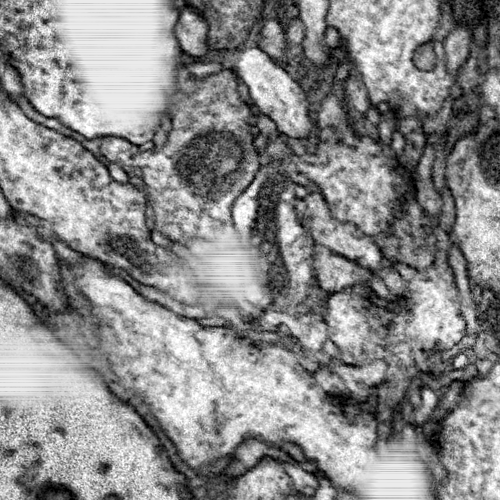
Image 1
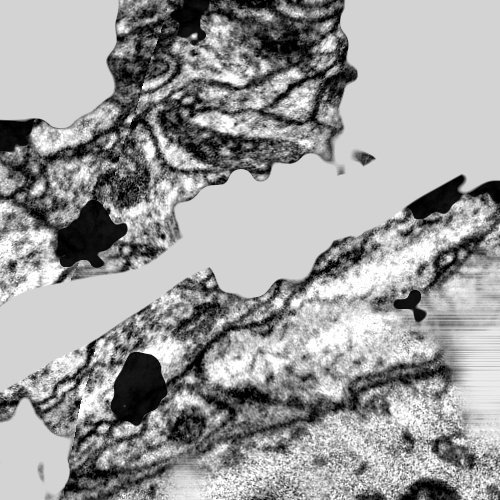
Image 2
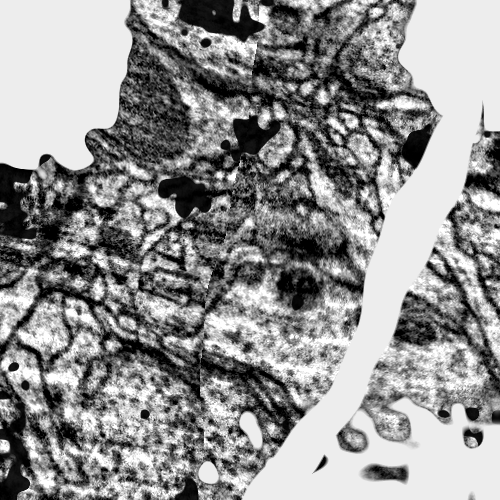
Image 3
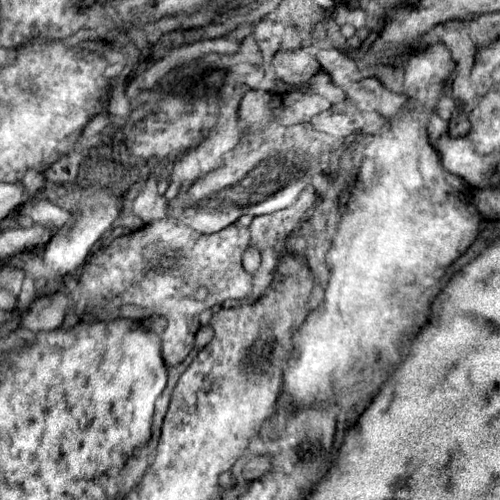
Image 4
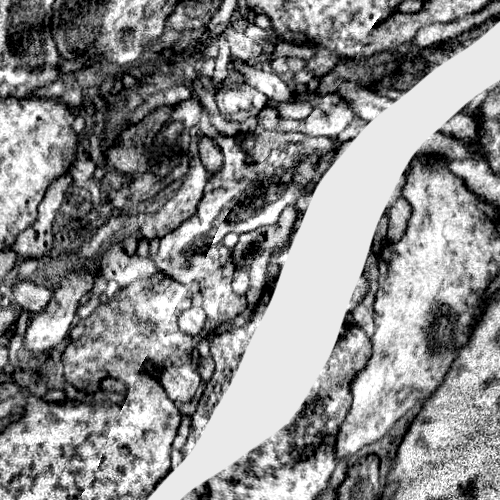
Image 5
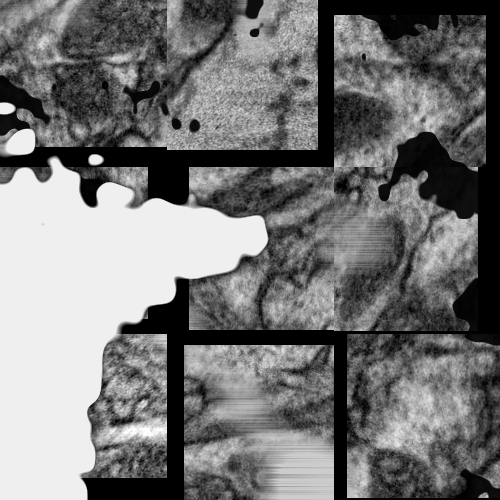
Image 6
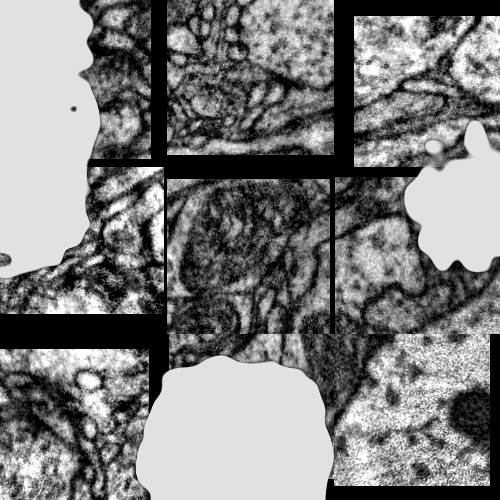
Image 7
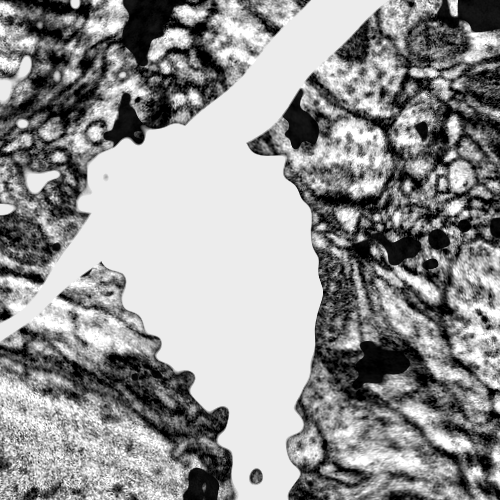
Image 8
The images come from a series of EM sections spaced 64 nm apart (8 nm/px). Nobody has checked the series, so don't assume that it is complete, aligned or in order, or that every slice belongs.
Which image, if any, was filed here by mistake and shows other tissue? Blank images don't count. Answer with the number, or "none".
3

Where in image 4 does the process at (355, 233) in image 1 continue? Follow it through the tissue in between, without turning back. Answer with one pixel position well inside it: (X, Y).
(225, 136)

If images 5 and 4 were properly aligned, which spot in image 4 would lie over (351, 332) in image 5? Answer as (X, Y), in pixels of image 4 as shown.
(304, 277)

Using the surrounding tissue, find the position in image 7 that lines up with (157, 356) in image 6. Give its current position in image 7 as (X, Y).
(224, 77)

